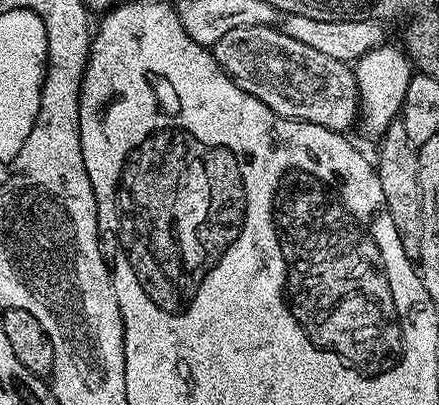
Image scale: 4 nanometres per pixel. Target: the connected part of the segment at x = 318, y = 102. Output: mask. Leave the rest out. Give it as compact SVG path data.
M275 26L270 27L239 27L238 29L230 29L230 33L226 33L226 37L222 37L210 49L214 61L223 69L224 72L234 81L234 85L238 85L238 89L242 89L246 93L250 93L258 101L262 101L262 105L266 105L274 112L275 115L281 115L284 119L297 119L303 123L313 123L314 125L322 125L331 131L341 133L347 132L347 127L357 122L358 119L358 96L356 93L356 76L353 68L347 63L338 61L334 57L326 57L326 53L318 53L318 49L310 49L310 45L302 45L302 41L294 41L294 37L290 37L283 29L277 29Z

